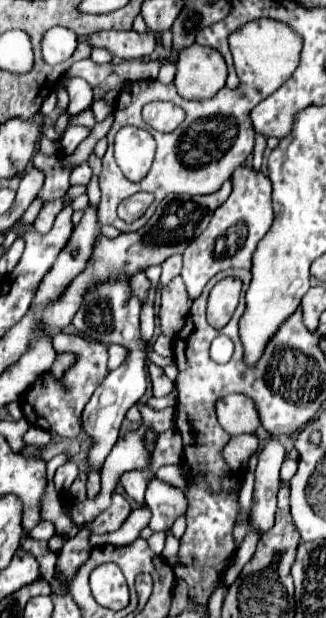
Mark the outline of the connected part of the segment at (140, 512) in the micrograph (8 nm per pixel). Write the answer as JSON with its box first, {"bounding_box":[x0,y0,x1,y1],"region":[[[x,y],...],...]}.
{"bounding_box":[91,507,151,545],"region":[[[137,507],[137,509],[131,511],[129,519],[125,521],[125,525],[123,525],[119,531],[109,533],[107,537],[105,537],[105,535],[103,535],[103,537],[93,535],[93,537],[91,537],[91,543],[93,543],[93,545],[101,545],[101,543],[111,543],[111,545],[131,545],[131,543],[139,537],[139,533],[149,525],[149,521],[151,521],[149,509],[147,509],[147,507]]]}

